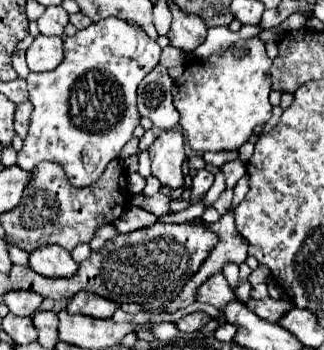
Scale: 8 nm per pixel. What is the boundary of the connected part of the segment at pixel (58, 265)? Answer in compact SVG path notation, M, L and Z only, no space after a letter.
M39 247L29 253L29 267L45 277L71 277L77 271L77 263L71 259L71 253L57 247Z

